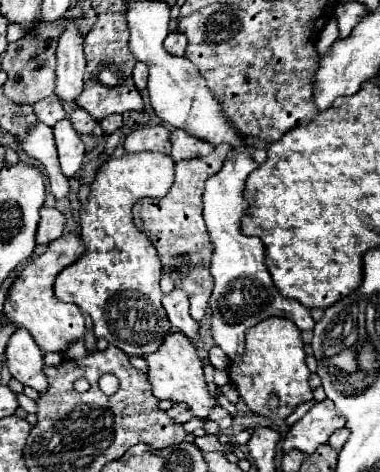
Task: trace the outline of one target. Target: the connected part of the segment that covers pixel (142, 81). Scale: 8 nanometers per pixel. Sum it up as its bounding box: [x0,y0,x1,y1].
[133,62,147,90]

